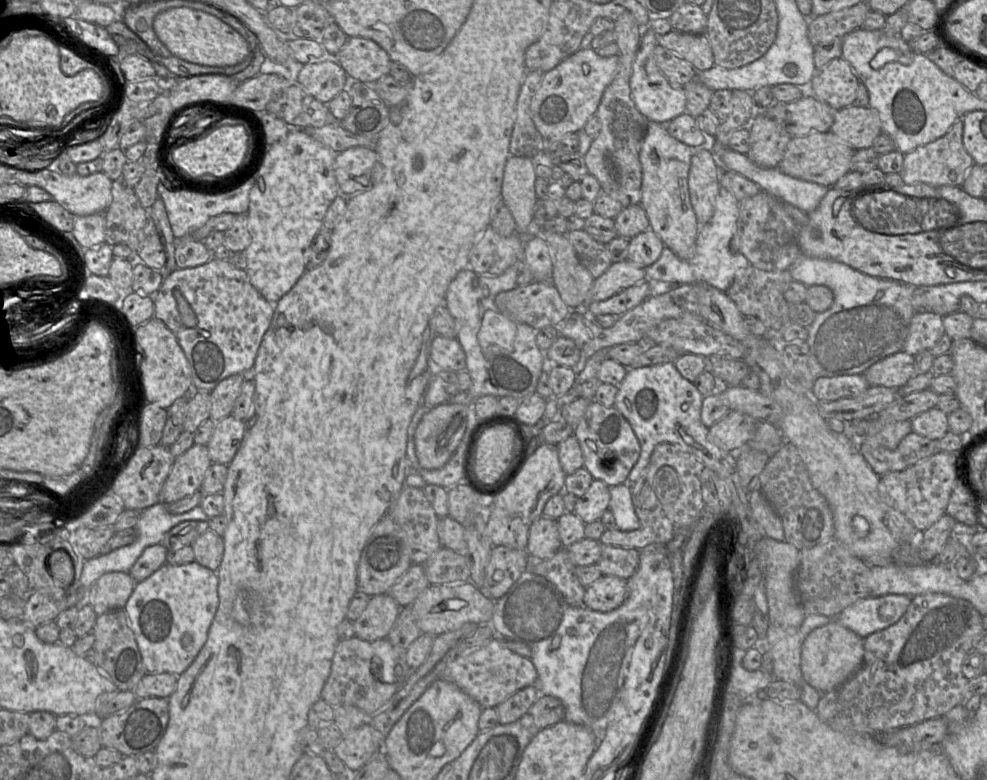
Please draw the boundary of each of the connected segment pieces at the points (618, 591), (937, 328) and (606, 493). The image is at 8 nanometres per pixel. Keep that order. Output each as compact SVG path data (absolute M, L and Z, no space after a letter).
M602 575L586 587L583 604L594 611L610 612L621 606L627 597L627 580Z
M916 312L903 351L916 356L921 351L931 350L944 333L942 316L933 312Z
M594 479L588 490L580 497L574 507L574 513L588 524L601 520L603 513L609 508L610 487L601 480Z

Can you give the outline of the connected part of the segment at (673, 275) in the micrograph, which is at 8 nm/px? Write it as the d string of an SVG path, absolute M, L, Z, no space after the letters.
M720 188L712 218L705 224L699 224L694 256L689 260L681 259L664 245L660 257L645 268L647 280L670 284L706 283L725 292L736 274L750 265L743 254L730 249L730 241L736 230L738 211L739 201L728 190Z

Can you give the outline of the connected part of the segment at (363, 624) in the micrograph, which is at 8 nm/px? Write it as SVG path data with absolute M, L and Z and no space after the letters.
M389 593L370 596L366 609L353 622L355 636L365 641L387 639L401 608Z

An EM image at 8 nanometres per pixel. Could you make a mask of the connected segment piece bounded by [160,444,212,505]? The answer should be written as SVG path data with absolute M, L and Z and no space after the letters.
M194 444L176 457L162 486L160 502L168 505L201 490L211 464L207 445Z

